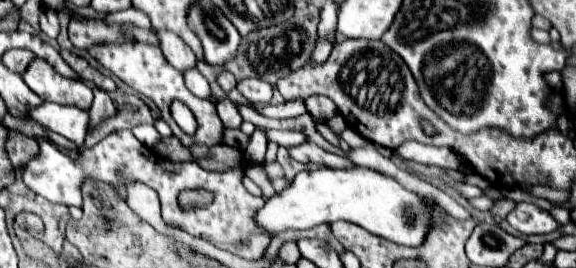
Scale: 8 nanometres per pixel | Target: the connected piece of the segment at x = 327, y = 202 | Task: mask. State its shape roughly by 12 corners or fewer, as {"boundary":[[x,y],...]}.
{"boundary":[[367,167],[301,171],[253,215],[269,237],[345,219],[409,247],[437,205]]}

